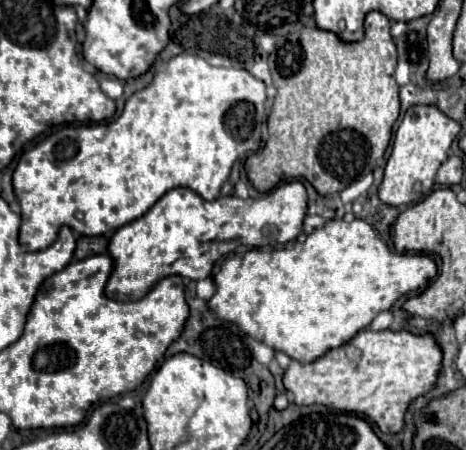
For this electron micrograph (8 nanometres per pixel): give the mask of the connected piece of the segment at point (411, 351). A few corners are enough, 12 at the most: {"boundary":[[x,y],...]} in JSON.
{"boundary":[[366,331],[290,361],[296,405],[398,433],[434,387],[432,335]]}

